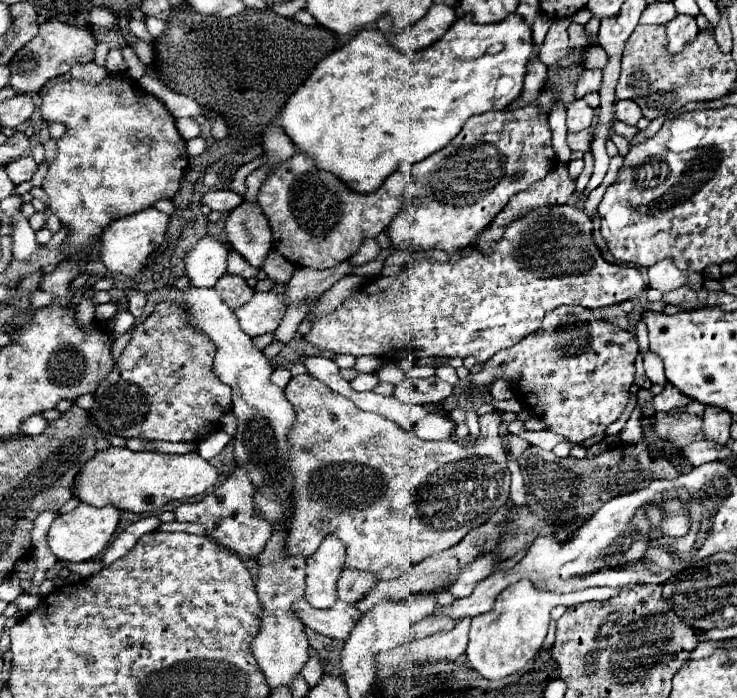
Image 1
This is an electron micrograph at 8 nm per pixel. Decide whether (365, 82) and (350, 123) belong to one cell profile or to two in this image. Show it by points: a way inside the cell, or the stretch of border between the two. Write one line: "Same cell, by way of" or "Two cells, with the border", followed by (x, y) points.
Same cell, by way of (353, 101)

